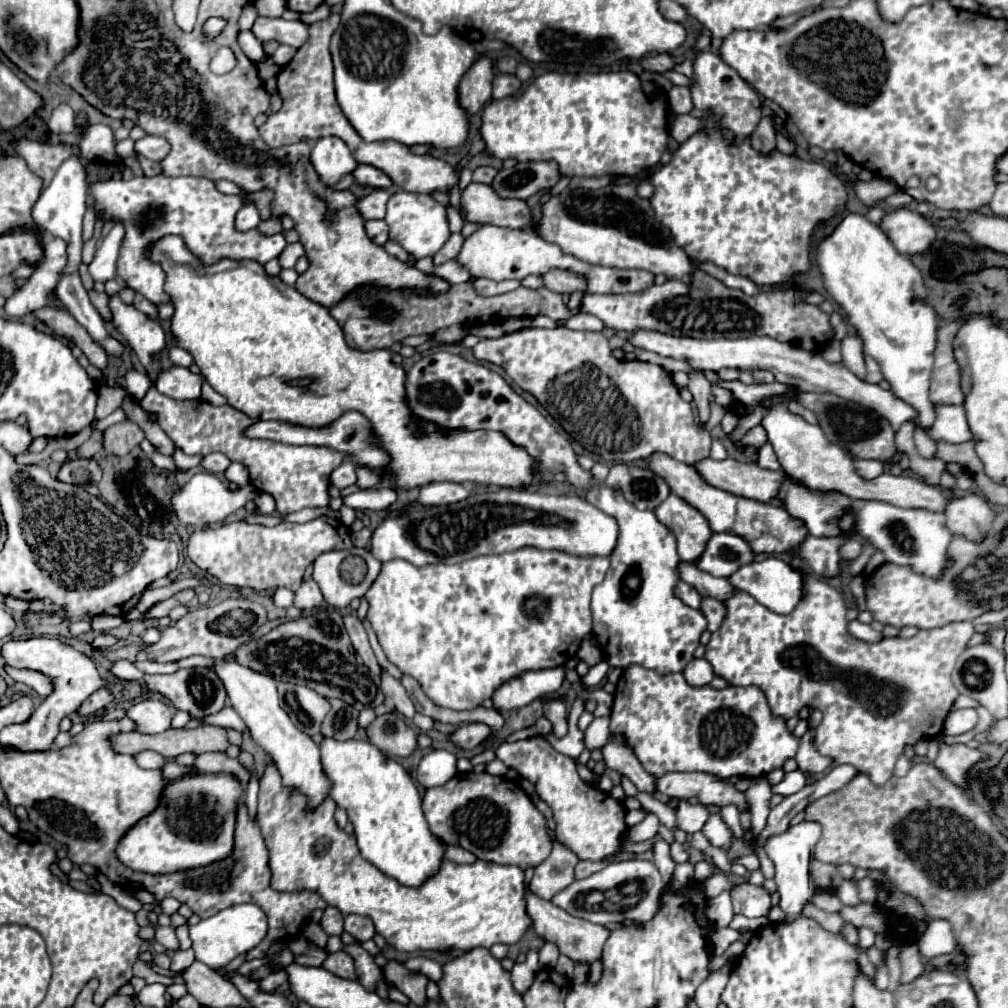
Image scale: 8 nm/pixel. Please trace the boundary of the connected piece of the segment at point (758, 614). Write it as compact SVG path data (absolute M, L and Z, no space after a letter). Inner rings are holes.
M805 575L803 597L789 615L771 613L749 593L739 589L735 589L735 595L725 599L723 605L727 607L727 615L719 631L711 633L703 655L711 663L715 675L723 677L729 685L761 687L773 715L785 719L797 715L805 705L821 709L823 721L815 729L817 751L833 757L833 765L849 763L859 773L867 773L875 785L883 785L893 775L893 765L905 745L915 745L921 737L935 737L943 731L943 721L959 695L951 681L951 671L975 633L973 623L963 621L919 631L911 639L893 637L881 639L879 643L859 641L847 633L843 595L823 579L811 575Z

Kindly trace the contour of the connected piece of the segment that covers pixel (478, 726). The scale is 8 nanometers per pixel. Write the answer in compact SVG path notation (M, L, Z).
M469 723L457 727L453 733L447 735L447 739L459 747L459 749L475 749L481 741L489 737L489 727L483 723Z

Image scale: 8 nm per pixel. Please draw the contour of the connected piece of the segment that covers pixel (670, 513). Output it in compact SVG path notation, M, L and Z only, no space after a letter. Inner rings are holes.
M675 493L657 505L653 513L675 535L679 559L695 563L705 551L709 537L713 535L707 519Z

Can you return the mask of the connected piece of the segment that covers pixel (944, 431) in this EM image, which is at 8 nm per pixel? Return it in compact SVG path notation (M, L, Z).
M933 405L933 407L935 407L935 423L929 429L925 429L925 433L933 441L965 443L973 439L963 405Z

